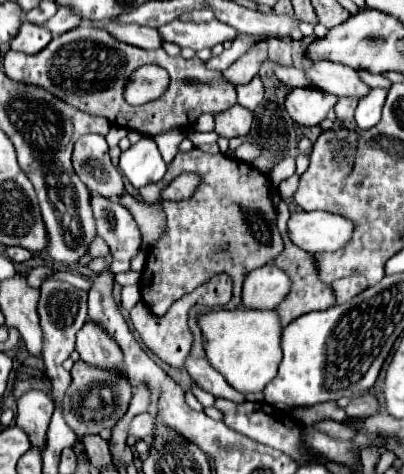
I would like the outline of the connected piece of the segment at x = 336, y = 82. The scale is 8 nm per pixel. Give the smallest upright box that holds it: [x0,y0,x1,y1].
[305,62,371,98]

